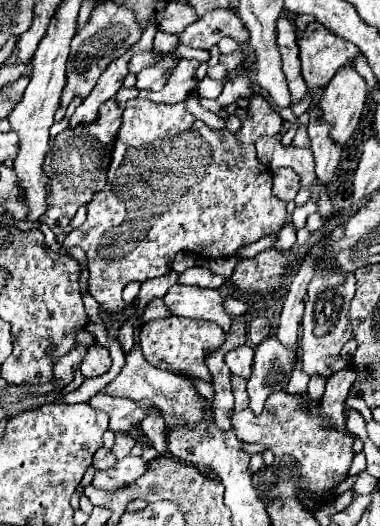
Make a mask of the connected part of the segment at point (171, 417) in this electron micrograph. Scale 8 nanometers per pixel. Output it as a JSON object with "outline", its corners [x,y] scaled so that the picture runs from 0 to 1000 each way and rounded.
{"outline":[[[368,622],[353,629],[353,660],[332,675],[326,702],[316,705],[316,713],[295,728],[284,728],[268,740],[268,747],[300,751],[300,755],[332,755],[332,759],[347,759],[347,762],[379,762],[379,759],[400,762],[421,778],[442,816],[458,816],[474,804],[484,804],[495,812],[511,812],[521,800],[532,800],[542,793],[542,785],[563,781],[563,762],[532,755],[500,721],[489,721],[479,713],[458,713],[447,705],[421,705],[421,702],[389,694],[389,686],[374,675],[363,637],[368,637]]]}

